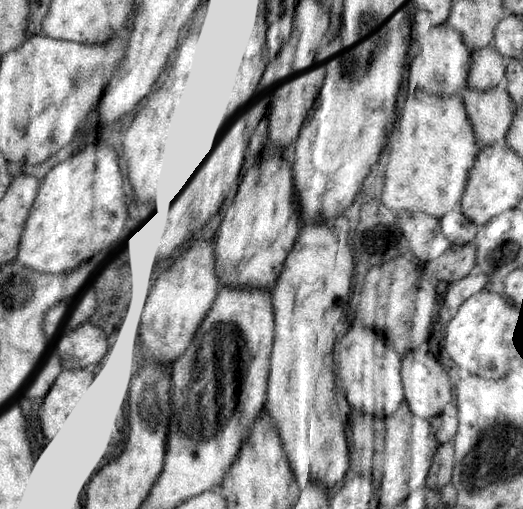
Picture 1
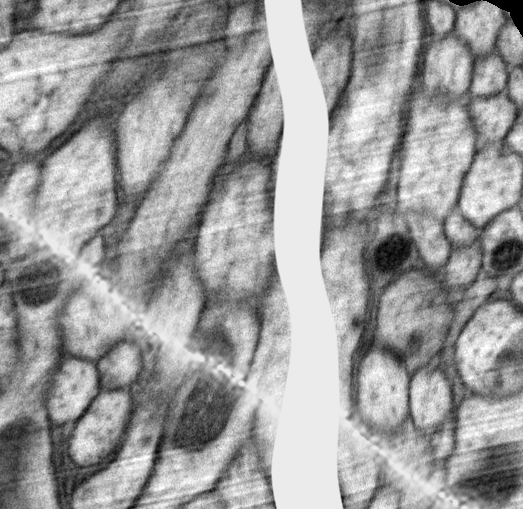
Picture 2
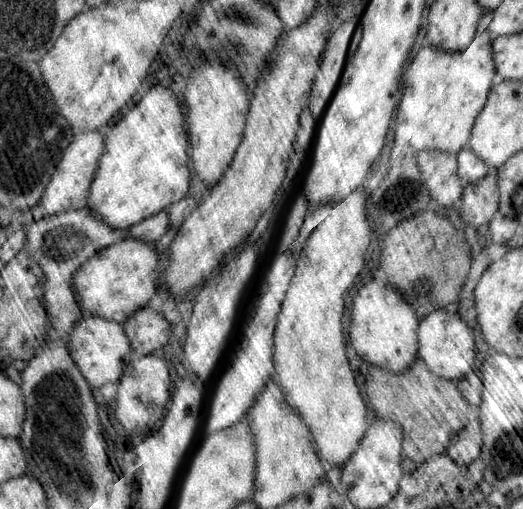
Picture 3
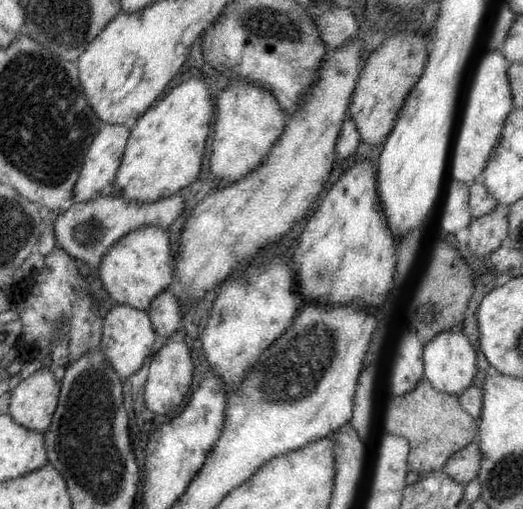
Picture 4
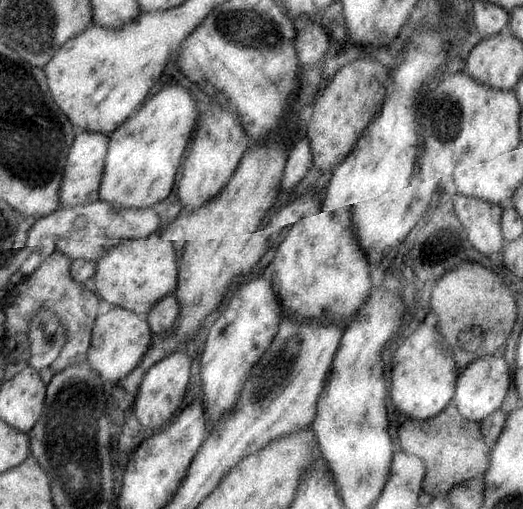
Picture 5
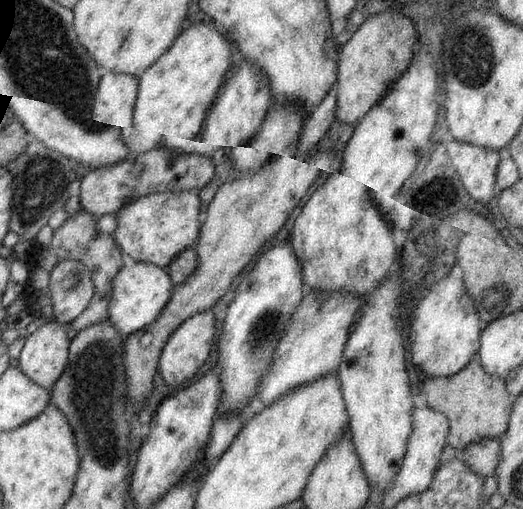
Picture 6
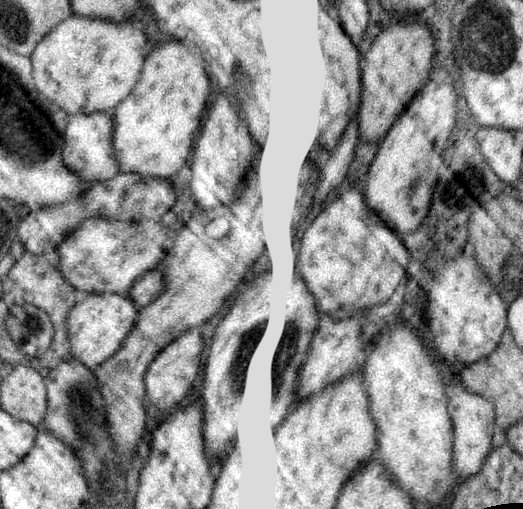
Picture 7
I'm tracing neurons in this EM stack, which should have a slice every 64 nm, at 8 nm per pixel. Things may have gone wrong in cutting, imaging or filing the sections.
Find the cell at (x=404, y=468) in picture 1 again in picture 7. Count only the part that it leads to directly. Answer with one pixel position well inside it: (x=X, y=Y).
(x=516, y=382)

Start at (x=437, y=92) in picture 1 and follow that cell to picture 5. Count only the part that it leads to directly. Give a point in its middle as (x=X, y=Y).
(x=499, y=61)

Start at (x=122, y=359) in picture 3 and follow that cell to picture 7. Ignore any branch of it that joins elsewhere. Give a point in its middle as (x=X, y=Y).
(x=97, y=326)

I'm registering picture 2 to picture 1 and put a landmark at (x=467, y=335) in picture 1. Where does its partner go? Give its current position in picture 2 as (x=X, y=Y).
(x=474, y=350)

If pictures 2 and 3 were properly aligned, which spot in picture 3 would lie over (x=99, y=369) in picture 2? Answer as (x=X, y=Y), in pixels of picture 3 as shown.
(x=127, y=333)

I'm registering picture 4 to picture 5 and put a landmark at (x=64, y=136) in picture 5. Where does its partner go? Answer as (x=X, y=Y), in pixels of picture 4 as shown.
(x=89, y=130)

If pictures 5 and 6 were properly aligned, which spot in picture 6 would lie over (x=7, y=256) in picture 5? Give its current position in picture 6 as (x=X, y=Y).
(x=32, y=210)

